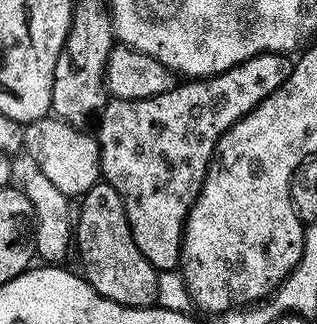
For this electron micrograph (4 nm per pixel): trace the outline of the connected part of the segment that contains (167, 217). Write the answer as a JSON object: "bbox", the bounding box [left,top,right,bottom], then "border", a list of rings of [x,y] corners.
{"bbox":[94,53,293,271],"border":[[[259,53],[213,77],[188,79],[183,83],[177,84],[175,89],[166,91],[162,95],[147,97],[146,99],[134,99],[133,101],[112,99],[100,110],[98,114],[100,130],[95,130],[94,133],[100,146],[100,176],[103,180],[108,182],[110,187],[114,187],[114,191],[118,191],[118,195],[122,195],[124,206],[126,207],[126,219],[130,223],[130,231],[134,235],[134,243],[138,243],[138,251],[142,251],[142,255],[146,255],[146,259],[156,268],[156,270],[172,271],[179,266],[180,244],[184,238],[184,221],[187,219],[190,210],[192,210],[193,203],[198,199],[200,188],[204,186],[204,176],[207,175],[214,160],[216,144],[220,142],[221,135],[224,134],[235,121],[240,120],[240,118],[246,116],[250,110],[261,105],[271,93],[278,91],[278,87],[282,87],[282,83],[286,83],[286,79],[292,74],[293,64],[293,58],[286,53]]]}

